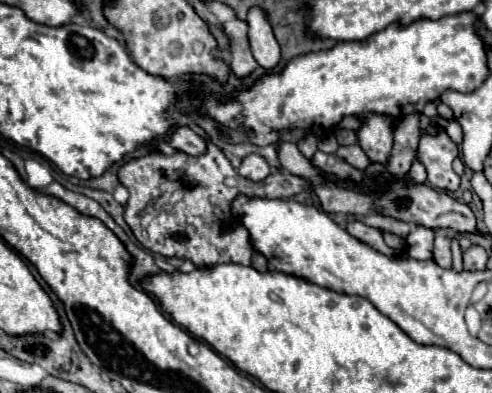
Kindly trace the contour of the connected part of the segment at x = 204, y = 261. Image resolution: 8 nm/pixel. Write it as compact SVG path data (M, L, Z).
M208 139L206 153L196 157L176 151L174 155L148 153L130 159L118 169L118 179L130 195L124 205L124 219L134 237L152 253L164 257L176 255L204 269L232 261L254 267L260 273L268 271L268 261L252 247L246 227L236 223L228 231L222 229L222 223L232 223L232 201L238 195L246 195L248 199L288 199L308 185L306 179L284 171L274 171L268 179L252 183L250 179L240 177L226 155Z

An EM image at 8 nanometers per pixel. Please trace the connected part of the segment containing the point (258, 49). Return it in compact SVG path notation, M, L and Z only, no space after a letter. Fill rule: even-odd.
M262 7L248 9L248 41L252 47L252 55L264 71L272 71L280 63L280 47L274 39L268 15Z

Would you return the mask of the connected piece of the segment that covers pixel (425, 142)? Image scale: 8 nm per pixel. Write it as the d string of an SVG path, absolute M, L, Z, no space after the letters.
M446 131L440 135L424 135L420 137L418 161L426 167L428 183L438 189L456 191L460 187L460 177L452 169L452 161L458 157L458 147Z

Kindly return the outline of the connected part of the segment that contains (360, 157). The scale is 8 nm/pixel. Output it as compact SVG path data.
M358 143L354 145L346 145L346 147L338 147L336 155L340 155L342 159L346 159L350 165L354 165L356 169L366 169L368 165L372 165L372 161L366 157L366 153L362 151L362 147Z

